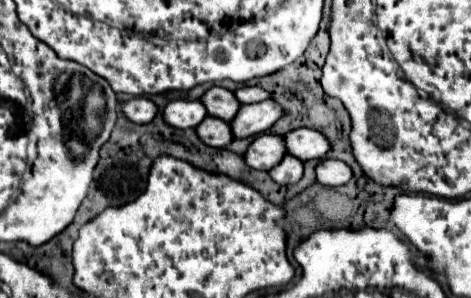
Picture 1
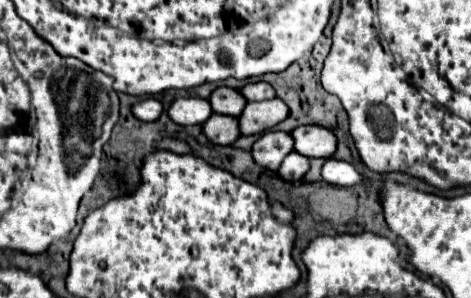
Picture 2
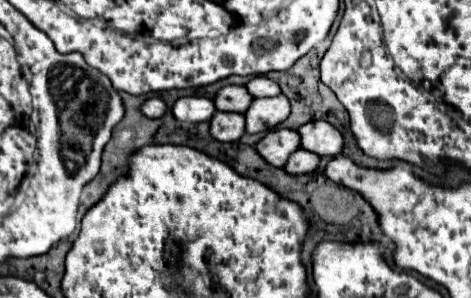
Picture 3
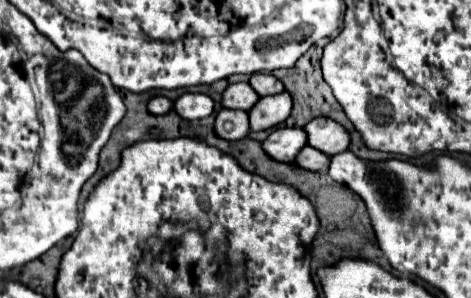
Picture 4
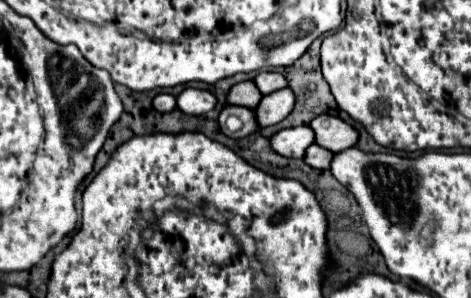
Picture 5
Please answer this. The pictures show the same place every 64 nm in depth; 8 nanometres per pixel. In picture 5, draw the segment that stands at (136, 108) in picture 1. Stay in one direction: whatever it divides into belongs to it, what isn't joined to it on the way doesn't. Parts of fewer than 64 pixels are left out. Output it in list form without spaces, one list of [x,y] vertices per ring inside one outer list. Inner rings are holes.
[[[158,94],[154,98],[154,108],[158,112],[170,112],[176,108],[176,98],[172,94]]]

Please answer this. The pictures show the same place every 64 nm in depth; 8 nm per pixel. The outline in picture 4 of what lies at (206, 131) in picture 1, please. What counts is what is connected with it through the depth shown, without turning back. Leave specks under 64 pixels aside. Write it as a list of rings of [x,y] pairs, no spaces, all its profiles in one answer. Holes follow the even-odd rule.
[[[222,108],[216,116],[216,126],[214,126],[216,134],[220,138],[226,138],[226,140],[240,140],[240,138],[246,138],[248,132],[250,132],[250,120],[248,120],[248,112],[244,110],[228,110],[228,108]],[[226,120],[232,120],[234,122],[234,130],[224,130],[224,122]]]

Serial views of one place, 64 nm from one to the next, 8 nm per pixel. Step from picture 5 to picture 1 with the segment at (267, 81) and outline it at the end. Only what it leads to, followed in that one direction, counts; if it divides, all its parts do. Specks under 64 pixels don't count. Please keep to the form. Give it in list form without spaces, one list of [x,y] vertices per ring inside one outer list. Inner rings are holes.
[[[244,86],[240,90],[234,92],[236,98],[242,102],[242,104],[252,104],[252,102],[262,102],[266,98],[270,98],[270,92],[260,88],[260,86]]]

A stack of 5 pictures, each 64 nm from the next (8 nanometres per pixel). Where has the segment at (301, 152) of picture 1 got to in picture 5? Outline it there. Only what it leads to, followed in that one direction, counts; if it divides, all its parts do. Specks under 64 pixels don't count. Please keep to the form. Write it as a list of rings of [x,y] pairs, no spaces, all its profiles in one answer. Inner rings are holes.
[[[332,114],[316,116],[310,122],[310,126],[316,134],[314,142],[320,144],[322,148],[332,150],[334,154],[338,154],[350,146],[356,146],[356,142],[358,142],[358,130],[338,116],[332,116]]]

